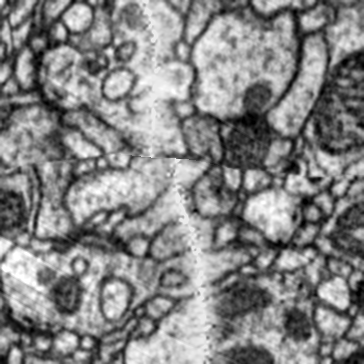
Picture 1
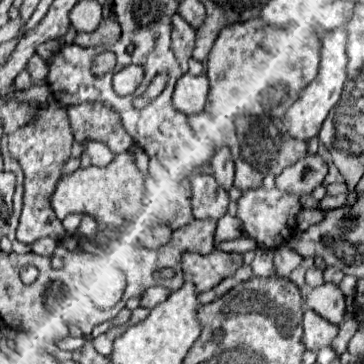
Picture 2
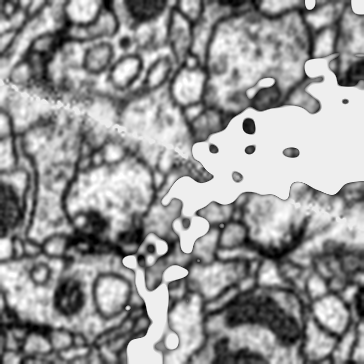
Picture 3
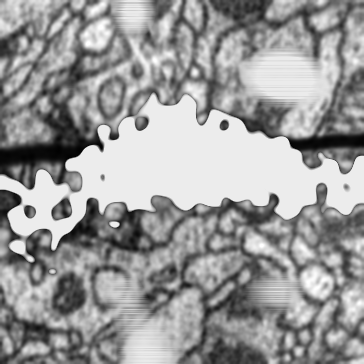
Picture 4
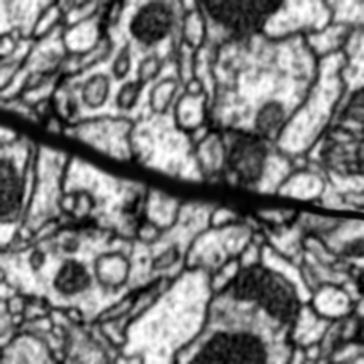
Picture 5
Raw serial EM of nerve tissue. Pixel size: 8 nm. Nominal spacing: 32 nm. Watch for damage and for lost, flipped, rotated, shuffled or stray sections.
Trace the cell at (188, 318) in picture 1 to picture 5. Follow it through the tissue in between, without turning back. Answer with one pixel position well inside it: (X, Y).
(175, 319)

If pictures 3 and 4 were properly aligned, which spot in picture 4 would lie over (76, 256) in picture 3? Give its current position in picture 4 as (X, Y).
(72, 248)

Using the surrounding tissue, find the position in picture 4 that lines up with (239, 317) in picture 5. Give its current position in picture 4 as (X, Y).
(239, 331)

